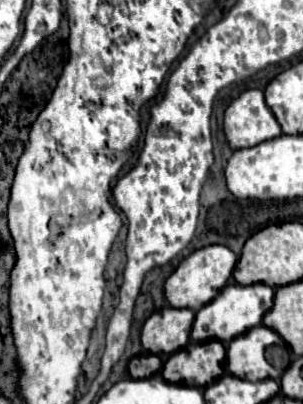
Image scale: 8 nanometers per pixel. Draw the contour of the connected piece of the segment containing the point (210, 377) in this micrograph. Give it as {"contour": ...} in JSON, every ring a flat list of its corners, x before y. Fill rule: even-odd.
{"contour":[[190,342,166,360,162,376,172,384,206,388,224,374,224,362,226,348,222,342]]}

